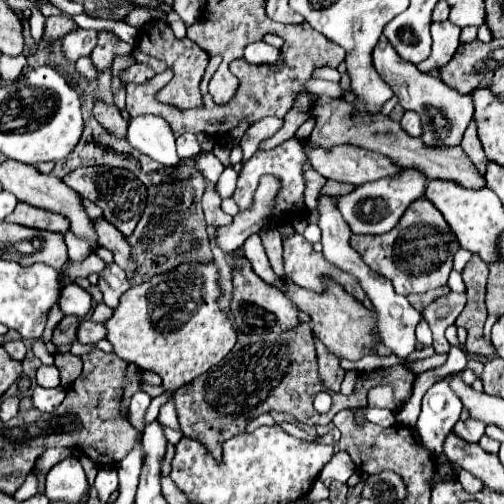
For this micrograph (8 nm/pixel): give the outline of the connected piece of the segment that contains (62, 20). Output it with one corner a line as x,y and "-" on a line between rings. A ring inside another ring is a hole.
60,12
58,16
48,16
46,24
44,24
44,36
42,36
42,40
52,44
52,42
64,38
70,30
76,30
76,28
78,28
78,24
66,12

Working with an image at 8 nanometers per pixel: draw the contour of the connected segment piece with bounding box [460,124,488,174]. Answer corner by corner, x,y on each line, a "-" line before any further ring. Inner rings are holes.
468,126
468,130
466,130
466,134
464,134
464,140
462,140
462,150
468,154
468,158
474,162
474,166
476,166
476,170
480,172
480,174
484,174
486,172
486,162
488,162
488,158
486,158
486,154
484,154
484,150
482,150
482,144
480,144
480,140
478,140
478,136
476,136
476,126

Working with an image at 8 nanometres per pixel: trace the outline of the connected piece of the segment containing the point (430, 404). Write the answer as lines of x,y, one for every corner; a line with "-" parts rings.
448,382
434,384
422,398
422,412
416,422
416,434
428,452
442,452
442,442
460,418
463,404
456,398

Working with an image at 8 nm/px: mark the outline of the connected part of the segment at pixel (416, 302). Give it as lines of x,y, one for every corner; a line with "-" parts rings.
446,284
446,286
440,286
440,288
436,288
436,290
430,290
430,292
426,292
426,294
410,294
410,296
408,296
408,302
410,302
418,312
424,312
424,308
426,308
428,304
432,304
436,298
446,296
446,294
450,294
450,286
448,286
448,284

